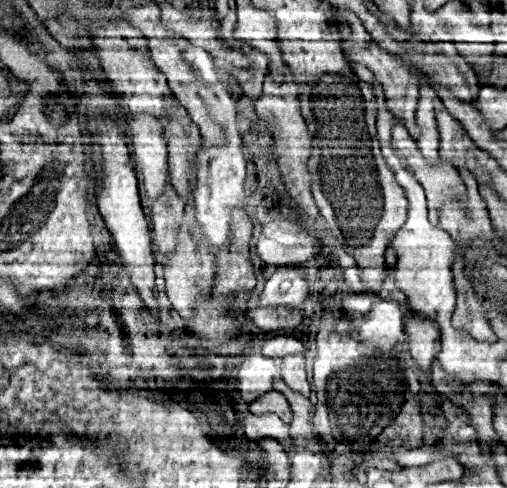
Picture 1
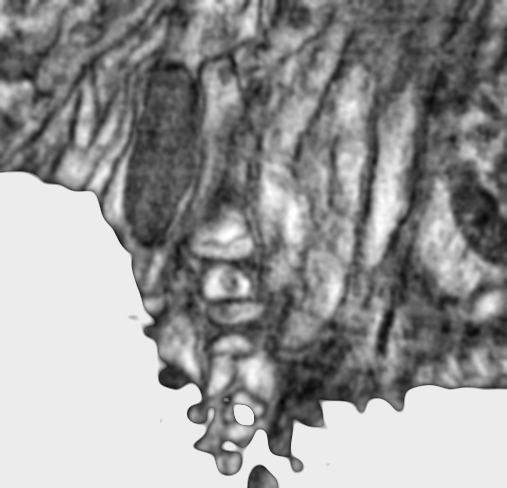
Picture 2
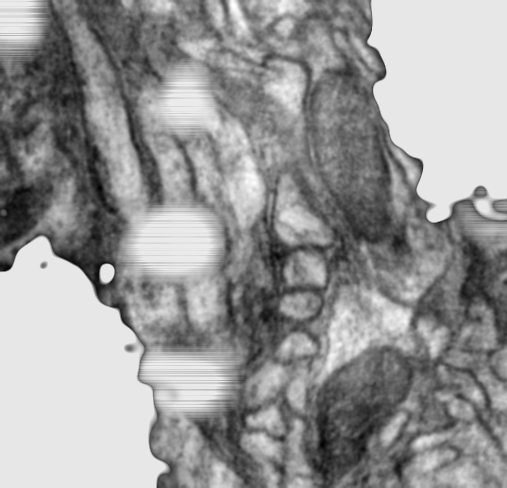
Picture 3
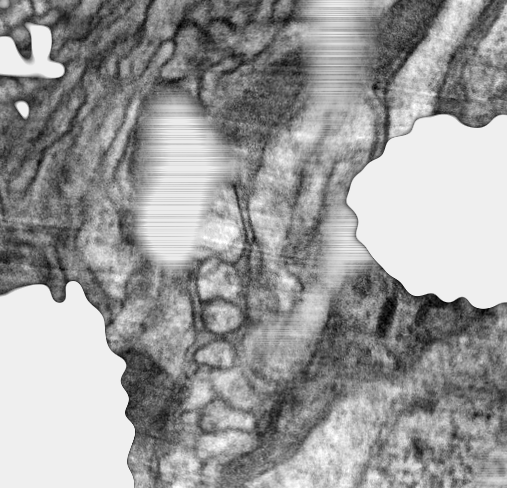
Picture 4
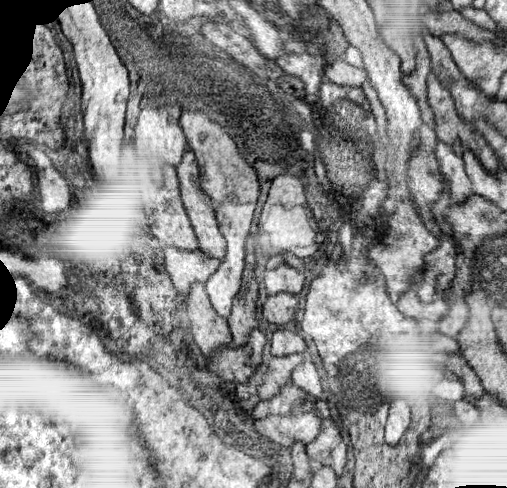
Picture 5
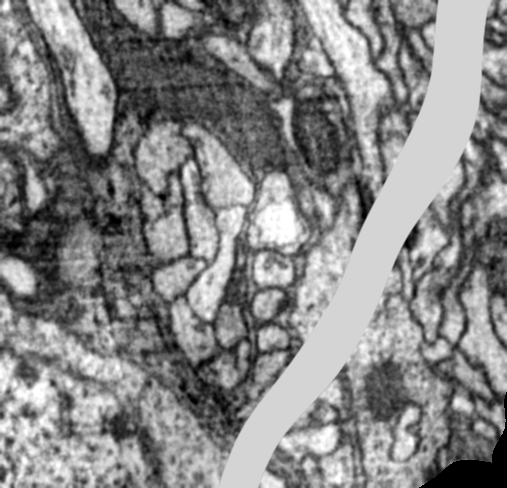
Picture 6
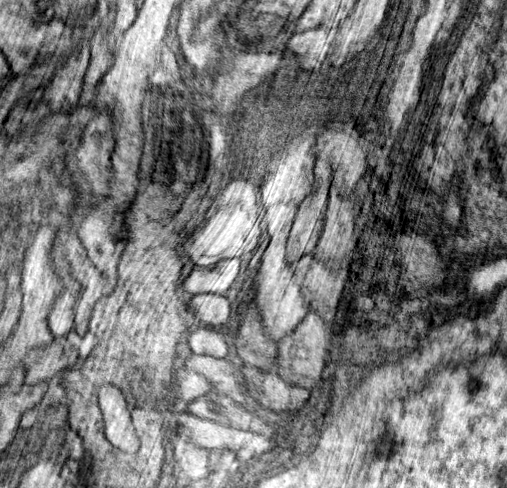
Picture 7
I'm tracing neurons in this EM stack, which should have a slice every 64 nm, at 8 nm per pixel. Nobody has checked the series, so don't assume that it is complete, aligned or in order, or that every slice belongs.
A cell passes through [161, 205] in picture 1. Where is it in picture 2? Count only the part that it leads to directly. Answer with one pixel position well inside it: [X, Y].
[337, 229]

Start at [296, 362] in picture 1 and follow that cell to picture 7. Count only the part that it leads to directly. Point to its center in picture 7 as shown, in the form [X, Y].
[187, 386]

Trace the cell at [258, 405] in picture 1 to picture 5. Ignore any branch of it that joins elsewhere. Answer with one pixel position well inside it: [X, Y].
[295, 400]

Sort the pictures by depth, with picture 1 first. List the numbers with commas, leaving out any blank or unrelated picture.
1, 2, 3, 4, 5, 6, 7

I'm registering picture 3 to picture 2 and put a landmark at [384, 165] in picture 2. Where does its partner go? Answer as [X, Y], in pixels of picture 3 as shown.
[128, 151]

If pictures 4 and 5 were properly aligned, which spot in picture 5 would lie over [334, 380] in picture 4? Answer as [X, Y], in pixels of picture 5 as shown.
[180, 371]

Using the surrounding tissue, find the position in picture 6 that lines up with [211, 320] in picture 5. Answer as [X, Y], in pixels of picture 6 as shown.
[190, 319]

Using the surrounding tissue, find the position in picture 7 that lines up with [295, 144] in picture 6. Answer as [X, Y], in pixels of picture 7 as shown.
[214, 162]

